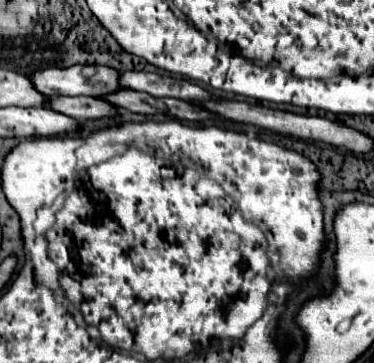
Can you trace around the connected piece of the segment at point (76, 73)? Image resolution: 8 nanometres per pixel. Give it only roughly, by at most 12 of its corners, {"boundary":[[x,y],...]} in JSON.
{"boundary":[[107,66],[37,70],[29,76],[45,96],[105,96],[119,72]]}

